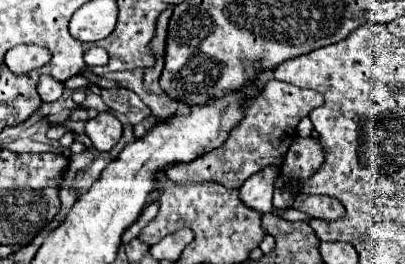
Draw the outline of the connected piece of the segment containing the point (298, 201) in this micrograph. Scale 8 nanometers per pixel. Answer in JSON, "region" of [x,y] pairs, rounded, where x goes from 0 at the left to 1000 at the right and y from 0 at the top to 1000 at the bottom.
{"region":[[[733,739],[723,784],[733,799],[758,807],[763,822],[788,822],[788,830],[832,830],[852,807],[837,754],[802,739]]]}

